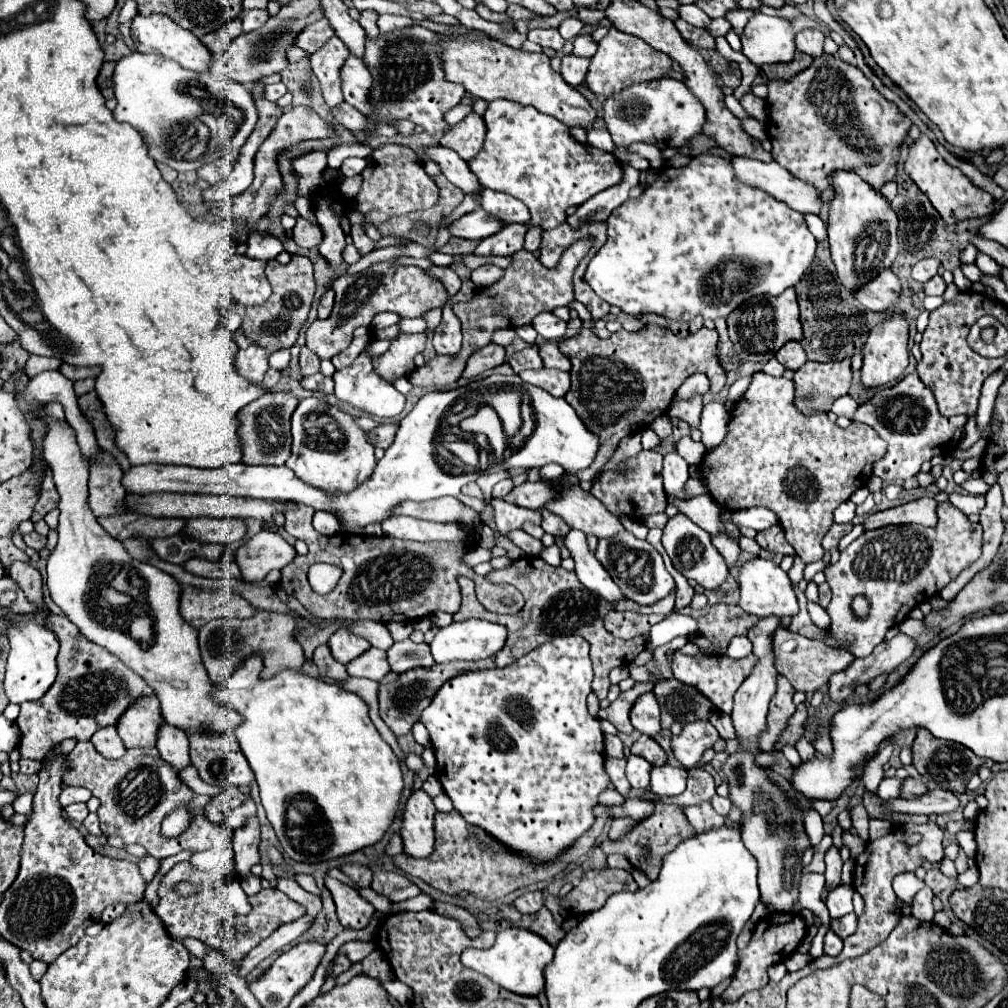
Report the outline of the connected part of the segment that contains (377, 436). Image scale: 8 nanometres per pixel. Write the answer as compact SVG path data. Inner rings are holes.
M385 423L385 425L379 425L377 429L369 431L369 441L371 441L375 447L387 449L387 447L393 443L393 439L395 439L397 429L399 429L397 423Z

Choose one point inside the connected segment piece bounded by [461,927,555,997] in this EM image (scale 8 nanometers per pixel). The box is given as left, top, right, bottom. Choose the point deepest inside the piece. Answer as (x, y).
(516, 961)

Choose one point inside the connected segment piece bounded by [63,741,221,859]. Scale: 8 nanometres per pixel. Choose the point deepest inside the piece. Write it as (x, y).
(136, 792)

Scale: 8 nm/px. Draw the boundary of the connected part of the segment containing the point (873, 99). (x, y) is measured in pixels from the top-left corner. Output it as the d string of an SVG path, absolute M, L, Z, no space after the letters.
M821 55L813 59L811 67L795 75L791 81L769 81L767 87L769 87L767 133L773 143L771 155L789 173L815 185L821 191L823 203L829 203L833 199L833 187L829 175L833 175L835 171L853 171L877 191L885 183L895 181L899 149L909 133L911 121L905 115L901 115L893 103L889 103L883 95L879 95L871 85L871 81L857 67L833 55Z

